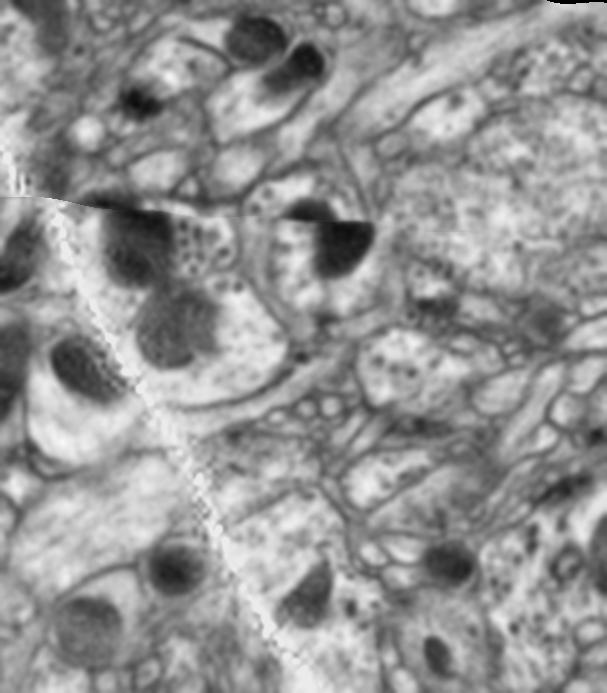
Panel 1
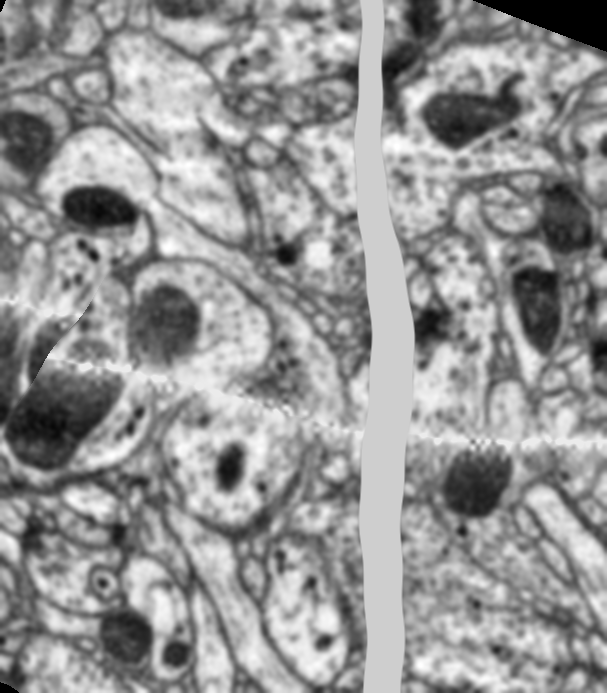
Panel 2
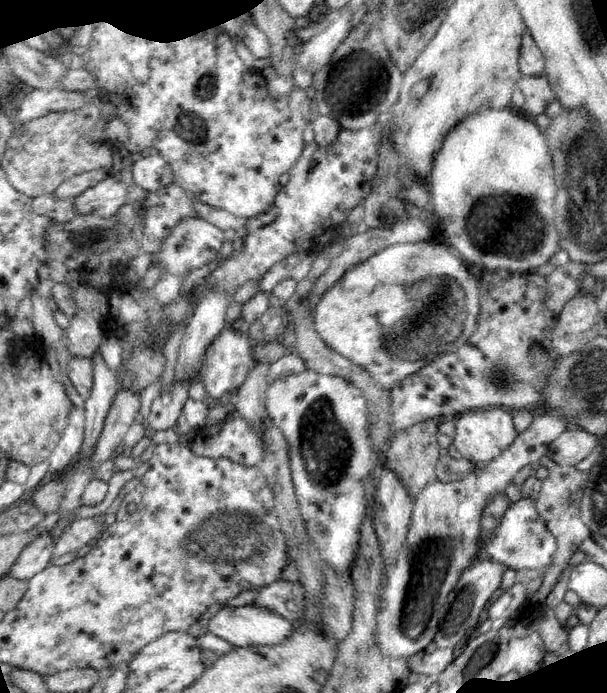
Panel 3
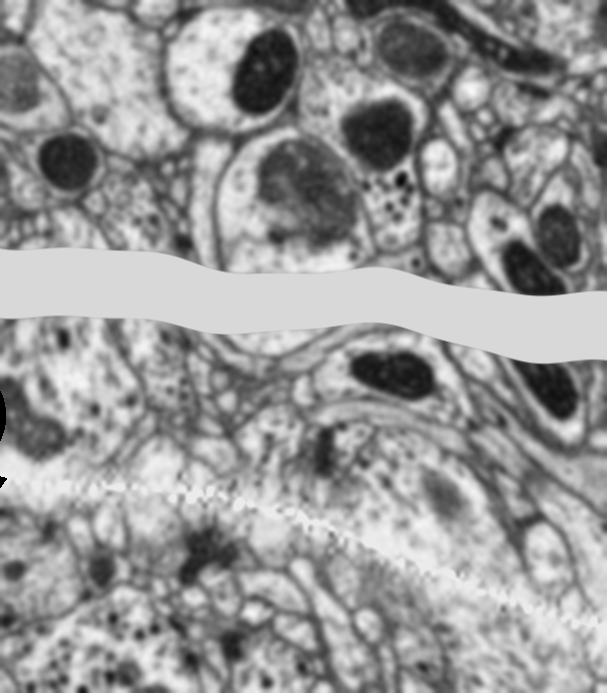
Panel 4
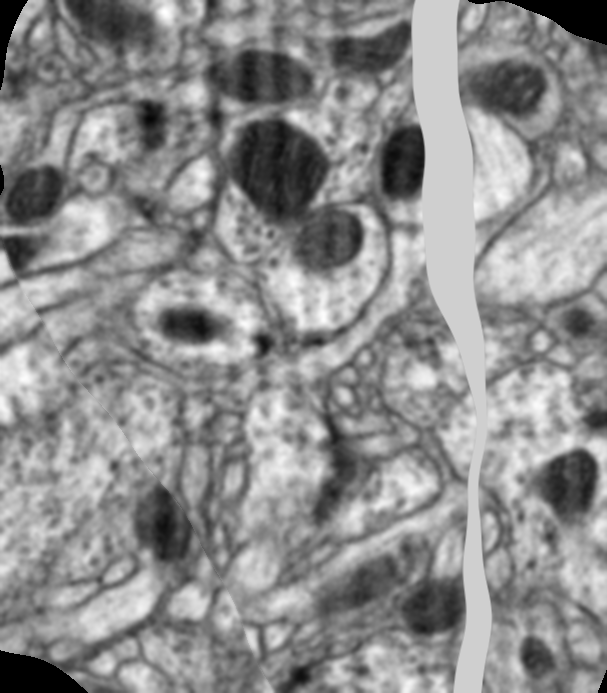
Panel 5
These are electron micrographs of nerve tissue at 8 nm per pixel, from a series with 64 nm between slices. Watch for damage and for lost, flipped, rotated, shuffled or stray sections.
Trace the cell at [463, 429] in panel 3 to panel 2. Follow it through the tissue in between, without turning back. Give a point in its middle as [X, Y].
[92, 501]

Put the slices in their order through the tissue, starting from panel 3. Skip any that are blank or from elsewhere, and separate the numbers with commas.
3, 4, 1, 5, 2

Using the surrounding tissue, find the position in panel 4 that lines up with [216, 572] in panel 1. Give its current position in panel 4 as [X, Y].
[66, 196]

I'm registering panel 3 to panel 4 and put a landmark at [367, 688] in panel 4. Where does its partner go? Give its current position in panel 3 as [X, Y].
[29, 513]

